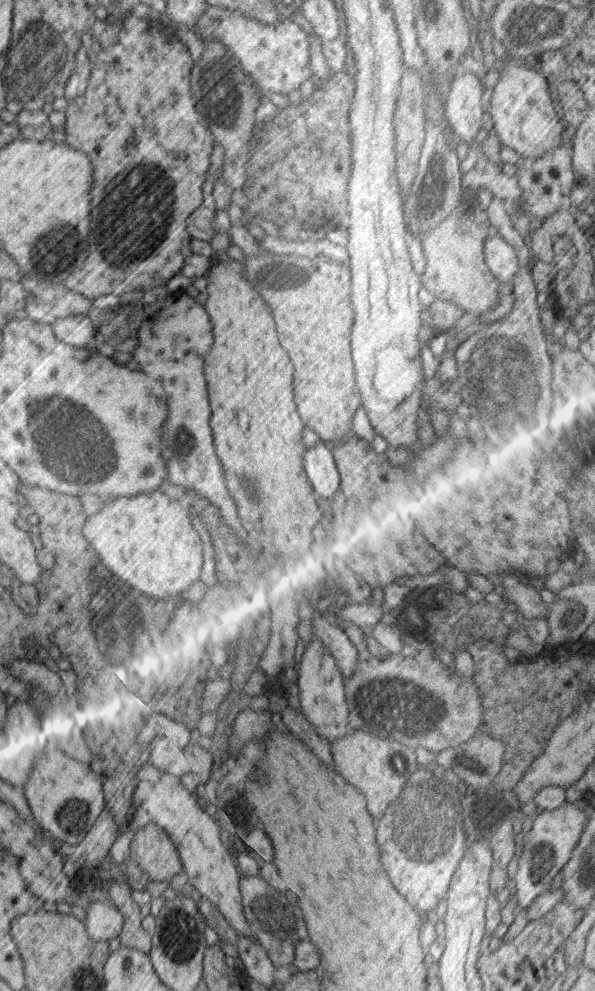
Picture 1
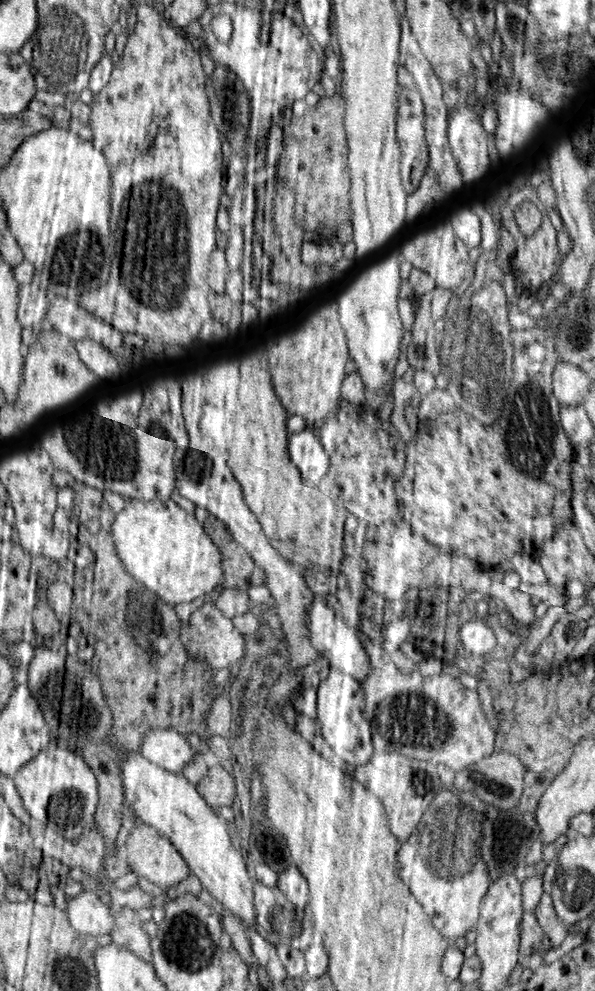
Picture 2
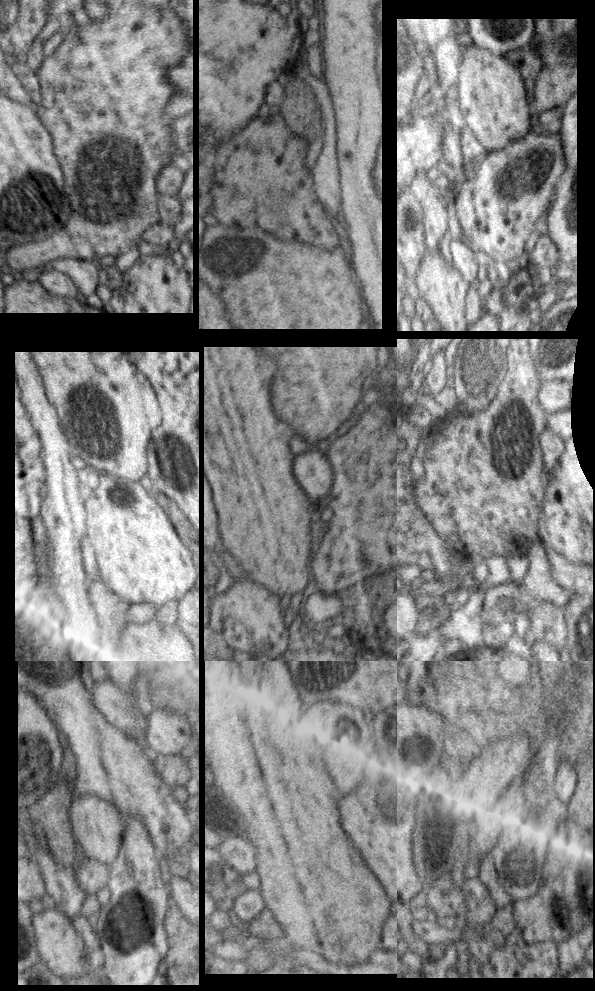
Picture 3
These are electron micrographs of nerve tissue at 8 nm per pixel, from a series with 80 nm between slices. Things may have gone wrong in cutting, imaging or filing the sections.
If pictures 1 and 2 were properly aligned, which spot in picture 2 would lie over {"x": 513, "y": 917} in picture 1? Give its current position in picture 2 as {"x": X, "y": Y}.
{"x": 551, "y": 945}

